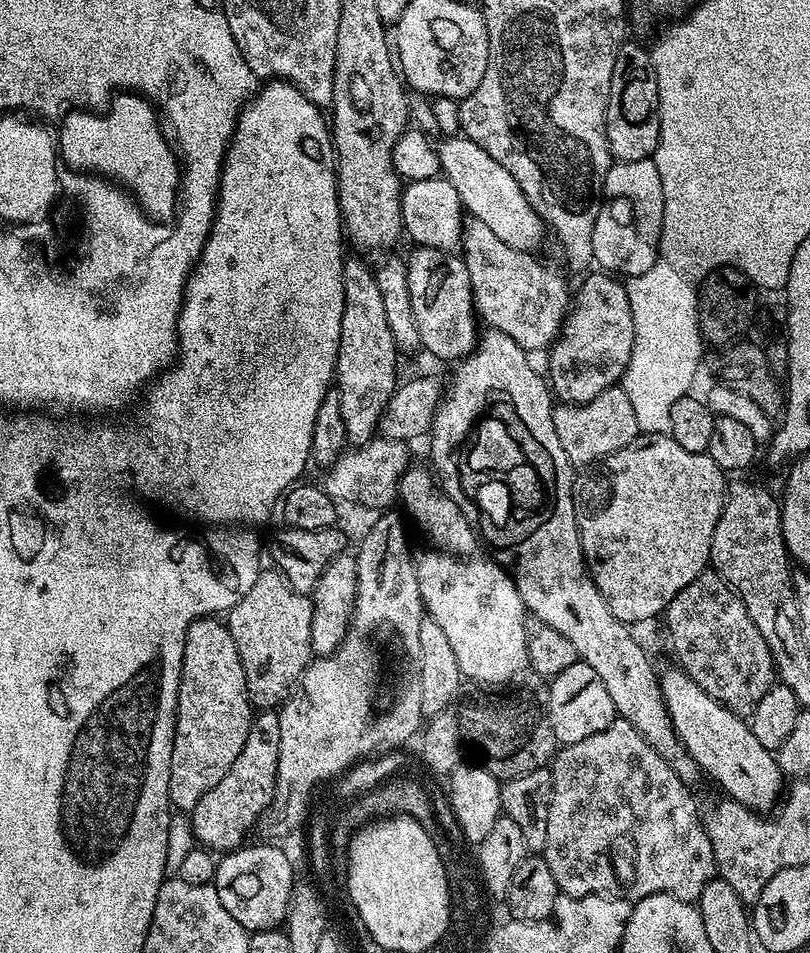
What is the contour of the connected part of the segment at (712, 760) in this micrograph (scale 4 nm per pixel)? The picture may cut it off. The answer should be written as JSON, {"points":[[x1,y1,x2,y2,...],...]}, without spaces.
{"points":[[673,666,660,676,660,689,672,719,676,737,686,746,705,777,720,784,725,797,736,800,753,812,768,814,777,807,786,788,786,776,779,768,773,749,762,746,754,738,749,721,726,710,698,682,694,682,683,668]]}

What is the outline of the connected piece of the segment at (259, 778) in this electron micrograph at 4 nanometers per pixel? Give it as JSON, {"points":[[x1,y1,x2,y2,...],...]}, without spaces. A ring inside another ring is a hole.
{"points":[[257,711,246,734,246,746,242,746,242,754,234,758,230,774,226,774,218,786,206,790,206,794,198,798,198,806,190,810,192,835,203,847,216,854,227,854,249,839,248,832,250,836,256,821,267,812,274,798,278,774,278,742,281,738,279,711]]}

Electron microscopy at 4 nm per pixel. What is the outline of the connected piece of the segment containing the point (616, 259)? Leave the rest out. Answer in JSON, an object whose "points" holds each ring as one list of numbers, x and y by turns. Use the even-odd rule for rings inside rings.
{"points":[[649,158,613,163,606,174,604,199,600,202,600,213,594,222,593,261,603,271,624,278,646,274,660,253,663,213,662,178,658,178,658,166,654,161]]}

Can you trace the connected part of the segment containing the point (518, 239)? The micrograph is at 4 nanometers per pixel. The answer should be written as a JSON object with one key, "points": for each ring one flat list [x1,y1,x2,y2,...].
{"points":[[463,134,449,136,439,142,440,172,454,186,454,190,458,190,458,198,464,205,465,213,471,219,484,223,508,246,518,251,537,251,544,232,546,236,545,222,526,198,517,179,502,166,502,162,494,162,494,158,490,158,482,146]]}

